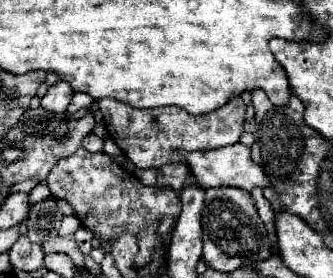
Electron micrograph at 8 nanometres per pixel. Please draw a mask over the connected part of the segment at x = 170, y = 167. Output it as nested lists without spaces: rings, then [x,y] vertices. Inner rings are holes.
[[[166,164],[162,168],[158,168],[158,180],[156,186],[170,186],[172,190],[180,192],[186,178],[190,176],[190,170],[186,164]]]

